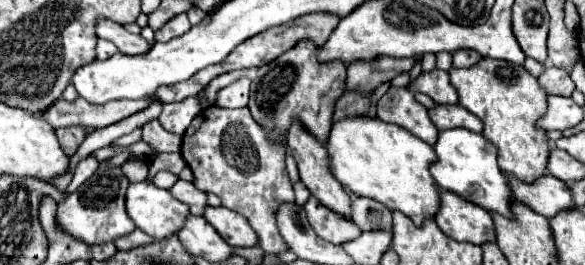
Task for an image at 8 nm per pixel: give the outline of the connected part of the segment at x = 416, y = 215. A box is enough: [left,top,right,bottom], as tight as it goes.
[326,118,440,226]

